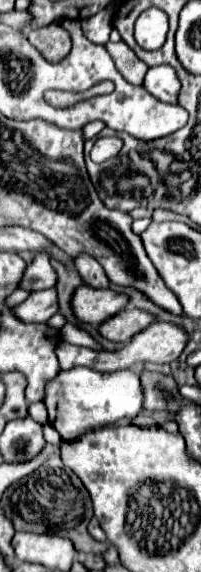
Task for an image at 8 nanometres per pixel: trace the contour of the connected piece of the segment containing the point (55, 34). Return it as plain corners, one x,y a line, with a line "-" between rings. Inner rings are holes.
49,24
29,32
29,42
49,60
59,62
71,52
71,38
63,26

